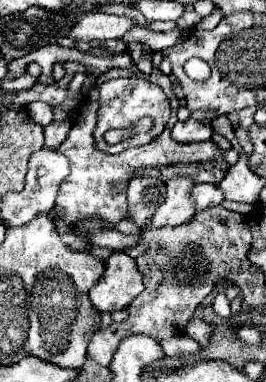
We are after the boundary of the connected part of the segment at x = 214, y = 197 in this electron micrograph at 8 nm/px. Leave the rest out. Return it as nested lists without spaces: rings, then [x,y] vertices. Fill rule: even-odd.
[[[209,183],[195,185],[191,189],[189,197],[195,203],[197,211],[203,211],[205,207],[215,207],[215,205],[219,205],[223,201],[223,193],[215,185],[209,185]]]

